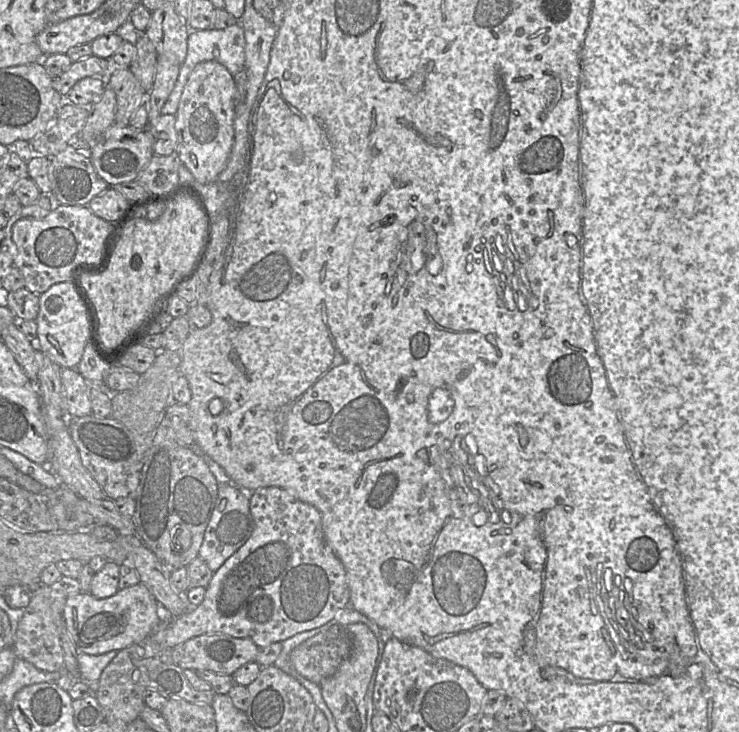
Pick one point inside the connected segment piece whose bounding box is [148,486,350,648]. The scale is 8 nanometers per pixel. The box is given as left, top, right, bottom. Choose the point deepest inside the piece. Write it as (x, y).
(285, 579)

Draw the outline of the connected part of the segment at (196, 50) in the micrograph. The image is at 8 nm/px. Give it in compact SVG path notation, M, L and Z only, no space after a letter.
M239 21L225 29L211 30L191 30L187 40L187 55L180 66L179 75L176 84L170 93L165 104L161 108L161 115L175 115L178 109L179 101L183 88L187 82L189 74L194 67L204 61L216 61L222 64L230 74L235 78L243 69L245 69L245 36L244 30Z

